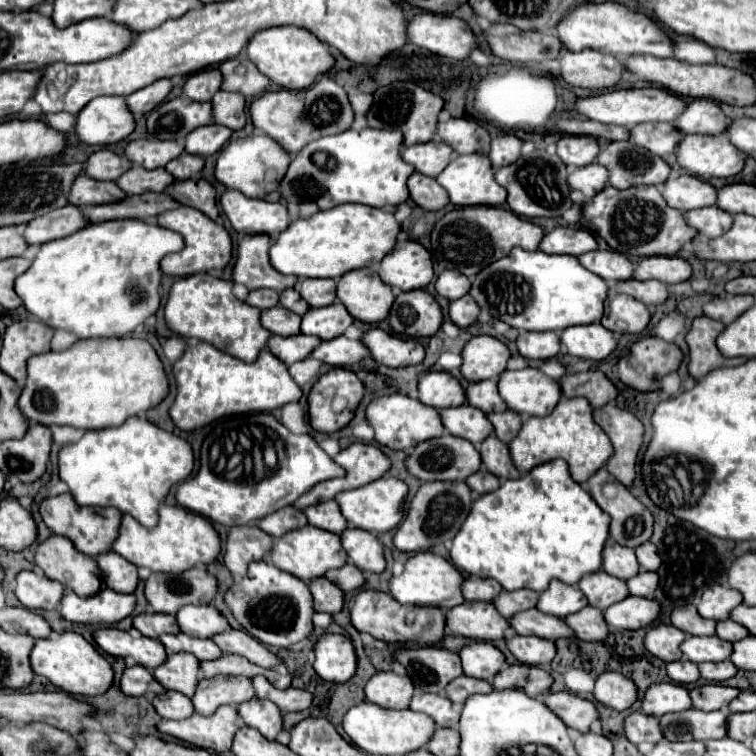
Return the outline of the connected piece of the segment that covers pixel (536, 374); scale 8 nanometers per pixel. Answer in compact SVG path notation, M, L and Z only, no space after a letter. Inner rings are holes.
M526 367L522 371L504 371L498 389L508 409L522 417L546 417L562 399L562 389L556 379L544 375L540 369Z

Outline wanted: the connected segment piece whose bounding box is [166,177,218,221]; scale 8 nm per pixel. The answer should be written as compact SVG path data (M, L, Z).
M202 177L176 181L166 189L176 201L182 205L194 207L208 215L210 219L218 219L218 205L216 205L216 189Z

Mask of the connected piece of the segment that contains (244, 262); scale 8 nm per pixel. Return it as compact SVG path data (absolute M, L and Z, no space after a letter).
M244 235L238 241L238 259L234 265L234 283L244 283L250 291L254 289L290 289L296 287L298 277L286 277L270 265L268 249L274 243L272 235Z

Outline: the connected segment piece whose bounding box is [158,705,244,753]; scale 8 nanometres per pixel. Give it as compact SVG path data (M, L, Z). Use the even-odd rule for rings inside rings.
M224 705L212 717L194 713L190 719L182 719L182 721L162 719L158 723L158 729L184 743L190 743L192 747L222 753L232 749L234 733L238 733L242 725L244 723L240 721L238 711L234 707Z

